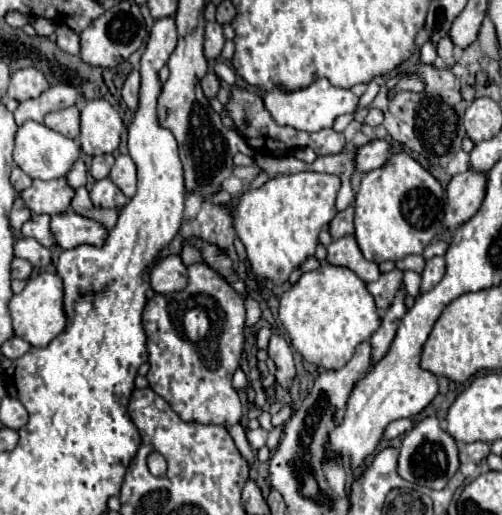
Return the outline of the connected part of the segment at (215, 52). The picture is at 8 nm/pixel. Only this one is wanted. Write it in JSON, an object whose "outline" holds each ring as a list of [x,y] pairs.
{"outline":[[[206,23],[206,35],[204,35],[204,55],[206,59],[218,59],[222,53],[224,35],[222,27],[218,23]]]}

